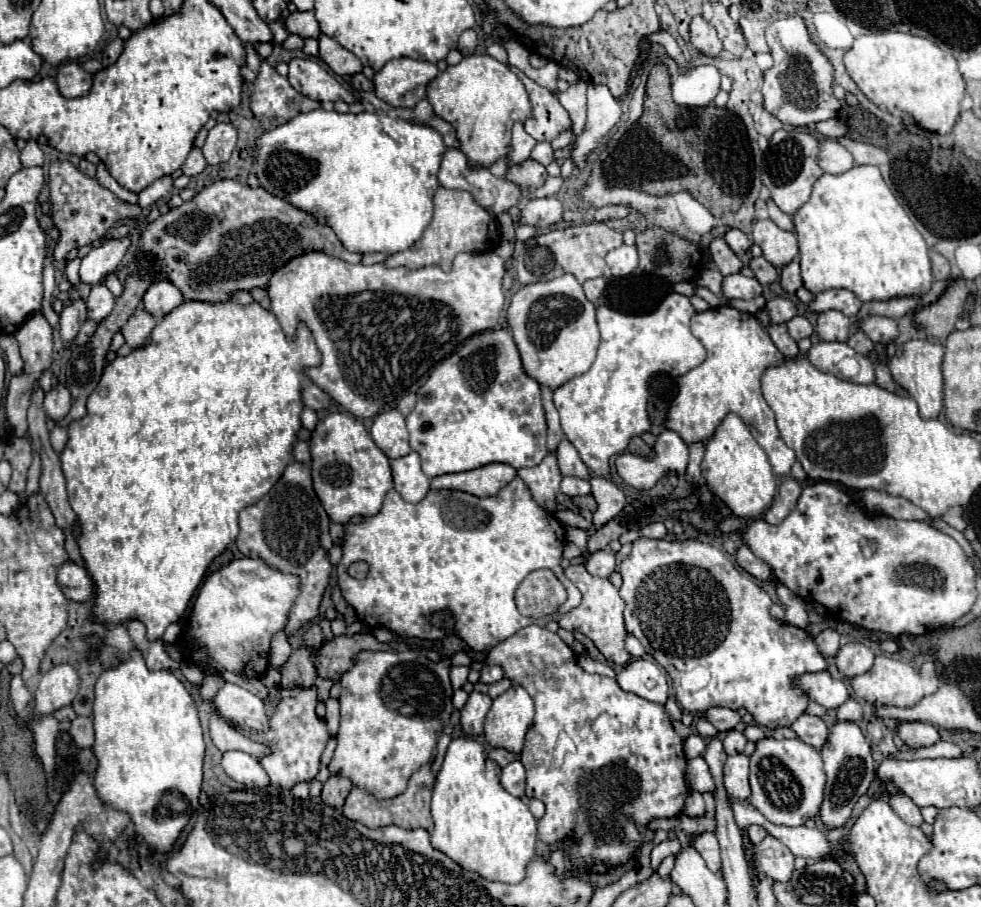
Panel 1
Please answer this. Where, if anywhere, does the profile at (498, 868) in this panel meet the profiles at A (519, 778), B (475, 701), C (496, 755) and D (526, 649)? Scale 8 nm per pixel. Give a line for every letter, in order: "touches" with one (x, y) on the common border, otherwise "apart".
A: touches (504, 788)
B: touches (470, 736)
C: touches (492, 760)
D: touches (536, 832)

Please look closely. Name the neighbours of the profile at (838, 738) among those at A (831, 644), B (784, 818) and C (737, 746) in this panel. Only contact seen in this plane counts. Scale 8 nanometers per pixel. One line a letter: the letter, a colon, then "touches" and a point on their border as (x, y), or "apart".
A: apart
B: touches (825, 781)
C: apart

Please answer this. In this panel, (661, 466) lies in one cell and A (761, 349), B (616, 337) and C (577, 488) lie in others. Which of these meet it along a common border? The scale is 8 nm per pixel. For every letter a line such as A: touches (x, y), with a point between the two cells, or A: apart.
A: touches (678, 435)
B: touches (616, 456)
C: apart

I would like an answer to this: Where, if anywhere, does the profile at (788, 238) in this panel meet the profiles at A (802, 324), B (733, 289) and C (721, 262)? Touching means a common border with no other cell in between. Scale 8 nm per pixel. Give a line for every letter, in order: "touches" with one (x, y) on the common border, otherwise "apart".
A: apart
B: apart
C: apart

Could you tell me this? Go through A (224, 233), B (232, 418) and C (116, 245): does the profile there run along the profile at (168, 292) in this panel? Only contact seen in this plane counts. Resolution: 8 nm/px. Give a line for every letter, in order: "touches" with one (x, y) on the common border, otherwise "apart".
A: touches (173, 284)
B: touches (172, 310)
C: apart

